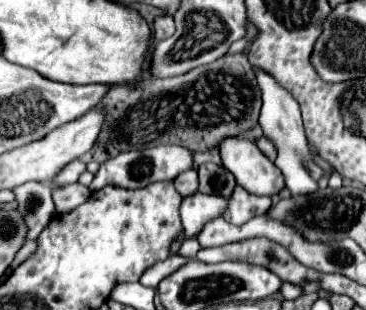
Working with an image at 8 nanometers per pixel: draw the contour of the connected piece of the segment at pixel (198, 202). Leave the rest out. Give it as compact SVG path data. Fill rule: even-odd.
M197 192L193 196L183 198L181 220L183 220L185 236L195 238L209 220L223 216L225 208L227 208L227 200L221 196L209 196Z

